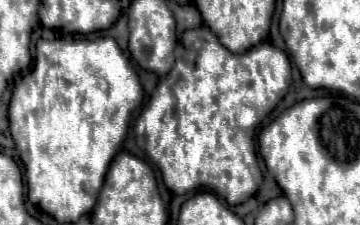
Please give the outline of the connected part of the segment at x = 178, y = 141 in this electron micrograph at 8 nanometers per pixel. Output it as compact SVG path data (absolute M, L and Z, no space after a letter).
M200 26L200 28L194 28L194 30L186 30L180 40L178 40L178 46L176 46L176 62L172 66L172 70L168 72L168 76L162 78L162 82L158 84L158 88L154 90L148 106L142 110L142 114L138 116L136 124L134 124L134 136L136 136L136 144L150 156L150 160L158 166L160 174L162 174L162 180L166 184L166 188L174 194L186 194L194 188L210 188L216 196L224 198L230 206L236 206L236 204L242 204L244 200L248 200L250 196L256 194L258 186L262 184L262 172L258 168L258 160L256 160L256 144L254 144L254 136L256 136L256 128L258 124L278 106L278 102L284 98L286 90L288 90L288 84L290 84L290 60L286 56L286 52L282 52L280 48L272 46L270 42L264 42L264 44L258 44L256 48L244 52L244 54L234 54L234 52L228 52L228 48L224 48L214 32L208 28L208 26Z

